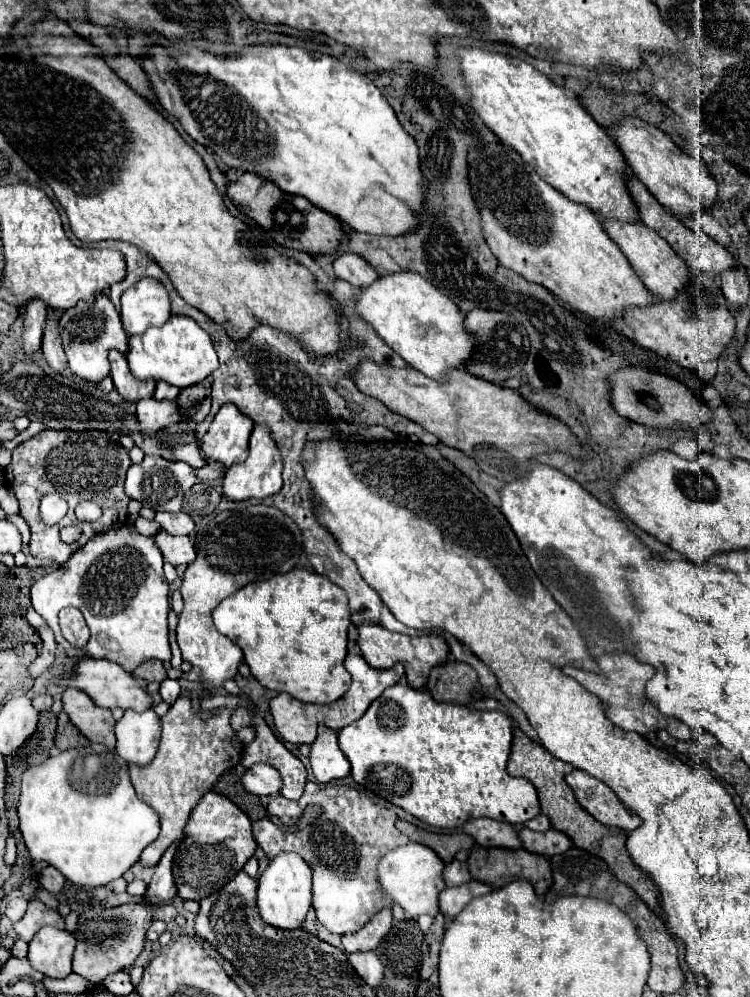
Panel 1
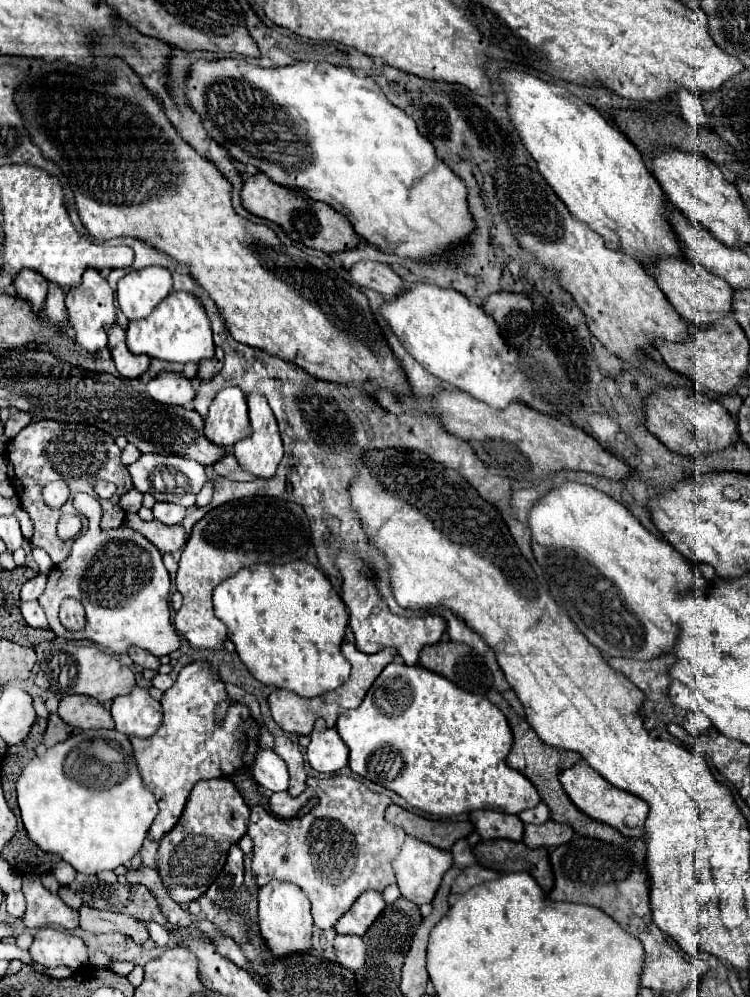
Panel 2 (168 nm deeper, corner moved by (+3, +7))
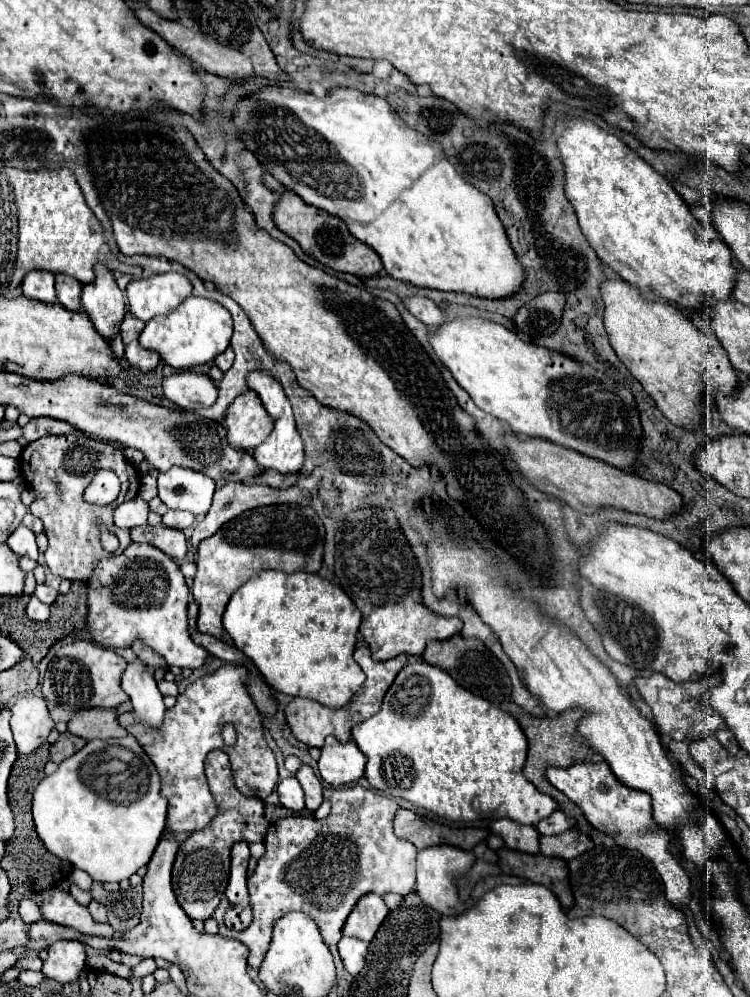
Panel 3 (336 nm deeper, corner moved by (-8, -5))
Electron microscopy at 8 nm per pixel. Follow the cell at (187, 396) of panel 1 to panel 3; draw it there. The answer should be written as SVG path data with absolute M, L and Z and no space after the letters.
M229 346L225 351L224 355L218 355L216 359L214 359L214 363L222 369L222 371L228 371L234 362L235 354L232 348Z

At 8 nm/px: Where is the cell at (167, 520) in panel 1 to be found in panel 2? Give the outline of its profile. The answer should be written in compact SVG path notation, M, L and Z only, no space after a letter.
M155 503L153 507L153 515L157 521L165 523L165 525L177 525L185 519L185 507L175 505L175 503Z

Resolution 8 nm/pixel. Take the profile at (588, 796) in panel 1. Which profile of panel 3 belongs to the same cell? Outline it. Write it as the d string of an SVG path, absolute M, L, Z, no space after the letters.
M582 761L572 767L566 767L566 769L546 767L546 777L558 791L562 791L584 813L584 817L588 819L588 823L592 827L612 835L620 847L640 851L644 857L648 857L654 863L656 871L664 879L666 897L672 905L684 907L688 903L690 877L686 877L686 871L680 867L680 863L668 851L668 845L670 845L668 831L662 829L660 825L656 827L656 823L652 819L650 795L622 785L616 779L616 775L610 771L606 761L600 761L600 763Z

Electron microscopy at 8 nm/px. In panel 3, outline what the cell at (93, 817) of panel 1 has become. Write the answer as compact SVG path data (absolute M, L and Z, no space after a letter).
M132 735L88 741L76 755L62 761L52 775L38 783L32 801L36 831L48 851L70 861L100 883L120 883L122 879L130 879L140 867L148 865L166 825L166 807L168 801L160 795L160 775Z

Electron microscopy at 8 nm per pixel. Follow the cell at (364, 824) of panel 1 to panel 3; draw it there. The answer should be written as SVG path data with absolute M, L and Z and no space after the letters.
M360 785L348 787L348 789L324 789L326 799L332 801L332 811L324 819L314 819L314 817L286 817L270 825L264 845L266 853L258 859L258 865L254 869L254 875L248 877L248 891L250 891L250 905L254 911L254 921L248 929L244 931L230 931L224 927L224 911L228 907L226 897L220 899L220 905L214 911L214 919L220 925L220 935L222 937L232 937L248 945L250 957L248 957L248 967L258 969L260 963L264 961L264 955L268 951L268 943L272 939L272 927L280 915L286 915L288 911L302 911L308 917L312 917L322 933L322 939L326 945L336 945L342 937L342 925L356 905L356 901L364 893L398 893L398 895L408 895L414 885L416 885L416 847L408 843L406 839L400 839L394 835L392 821L398 811L398 803L392 797L378 795L378 791L364 789Z

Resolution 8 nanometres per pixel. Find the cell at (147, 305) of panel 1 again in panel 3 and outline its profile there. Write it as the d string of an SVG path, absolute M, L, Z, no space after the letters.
M160 273L148 279L134 279L126 287L132 315L150 321L156 315L168 315L180 301L192 295L192 283L180 273Z

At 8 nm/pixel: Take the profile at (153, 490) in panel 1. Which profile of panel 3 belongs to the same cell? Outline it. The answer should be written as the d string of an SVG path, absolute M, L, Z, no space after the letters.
M170 467L158 475L158 497L170 509L192 511L204 515L210 509L214 481L200 471L188 467Z

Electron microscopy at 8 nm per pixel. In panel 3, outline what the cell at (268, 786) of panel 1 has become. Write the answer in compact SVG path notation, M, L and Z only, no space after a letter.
M296 777L282 779L278 783L278 795L280 795L280 803L286 809L292 809L292 811L302 811L304 809L304 791L302 791Z

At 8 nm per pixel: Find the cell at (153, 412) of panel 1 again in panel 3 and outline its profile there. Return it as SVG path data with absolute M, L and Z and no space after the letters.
M182 371L172 377L166 377L164 383L164 395L180 405L182 409L200 409L214 405L218 397L218 389L214 381L208 375L194 373L194 371Z

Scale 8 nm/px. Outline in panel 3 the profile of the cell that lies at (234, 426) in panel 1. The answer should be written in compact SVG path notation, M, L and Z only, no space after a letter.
M252 389L240 393L234 399L226 411L224 425L228 431L228 441L234 447L242 447L246 451L258 447L274 427L272 417Z

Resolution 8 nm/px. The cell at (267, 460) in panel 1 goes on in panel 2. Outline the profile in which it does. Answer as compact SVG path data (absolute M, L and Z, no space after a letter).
M251 393L247 397L249 401L249 421L251 421L251 437L239 441L231 453L235 455L237 463L241 465L243 471L251 473L255 479L271 479L277 471L277 465L279 461L283 459L283 443L281 443L281 437L279 437L279 429L277 429L277 421L275 421L275 415L271 411L271 407L267 405L267 399L261 395L261 393Z

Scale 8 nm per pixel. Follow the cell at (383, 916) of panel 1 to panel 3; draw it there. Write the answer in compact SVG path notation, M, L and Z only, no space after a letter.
M376 893L362 895L360 903L356 903L356 907L352 909L352 915L348 915L342 933L346 937L356 937L368 943L386 915L388 915L388 907L380 895Z

